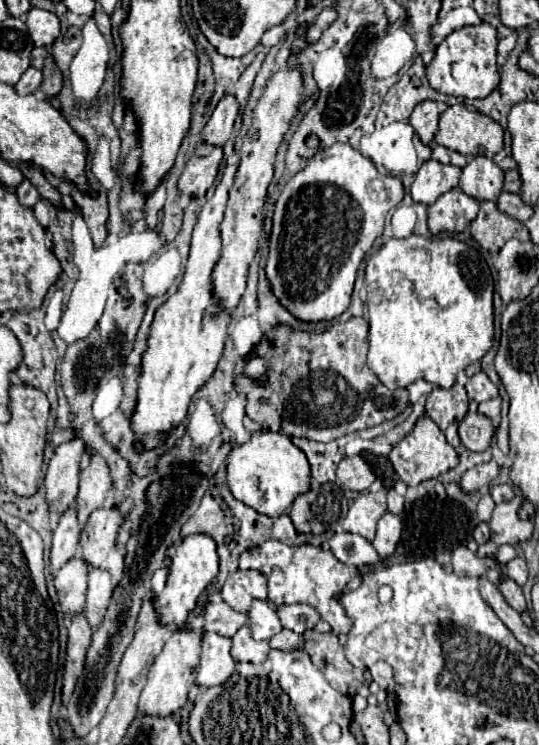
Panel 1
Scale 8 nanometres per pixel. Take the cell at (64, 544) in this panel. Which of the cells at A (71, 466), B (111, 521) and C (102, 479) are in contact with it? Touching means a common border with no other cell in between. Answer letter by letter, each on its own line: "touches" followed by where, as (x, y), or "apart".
A: touches (66, 508)
B: touches (79, 539)
C: touches (77, 515)

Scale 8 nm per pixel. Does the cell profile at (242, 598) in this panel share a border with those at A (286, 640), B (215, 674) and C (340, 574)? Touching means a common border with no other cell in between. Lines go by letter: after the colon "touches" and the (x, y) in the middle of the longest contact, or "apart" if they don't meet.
A: apart
B: apart
C: touches (262, 575)

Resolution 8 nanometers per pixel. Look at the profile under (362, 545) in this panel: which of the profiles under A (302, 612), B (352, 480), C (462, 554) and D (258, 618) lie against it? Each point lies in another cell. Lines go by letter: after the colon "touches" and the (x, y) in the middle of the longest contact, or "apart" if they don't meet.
A: apart
B: apart
C: apart
D: apart

